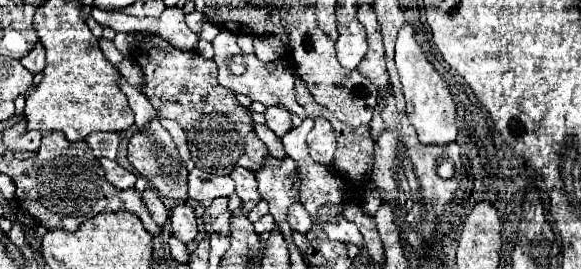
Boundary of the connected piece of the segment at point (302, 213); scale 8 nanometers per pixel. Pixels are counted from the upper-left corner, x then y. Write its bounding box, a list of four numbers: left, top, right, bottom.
[287,203,313,233]

